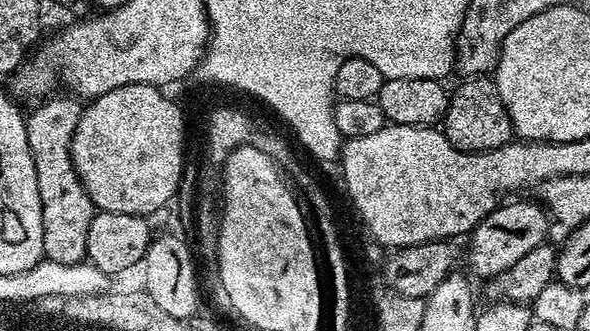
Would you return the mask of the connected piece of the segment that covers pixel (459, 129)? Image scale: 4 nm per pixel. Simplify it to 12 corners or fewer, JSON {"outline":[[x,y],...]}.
{"outline":[[496,79],[452,89],[445,136],[464,152],[510,143],[513,123]]}

